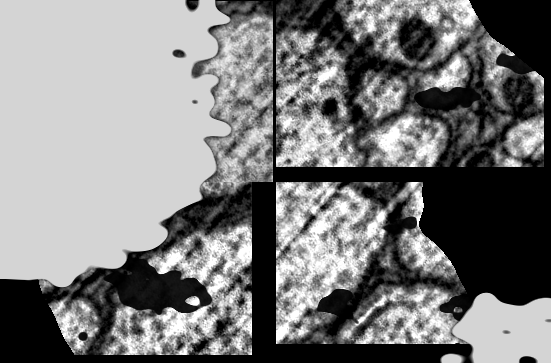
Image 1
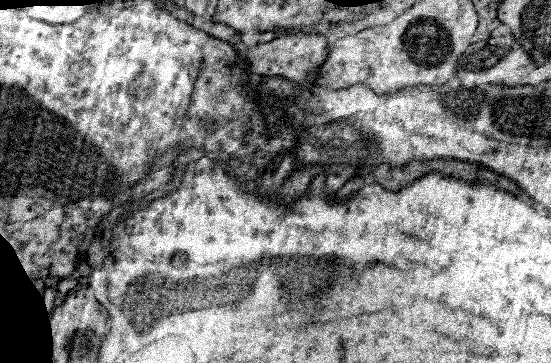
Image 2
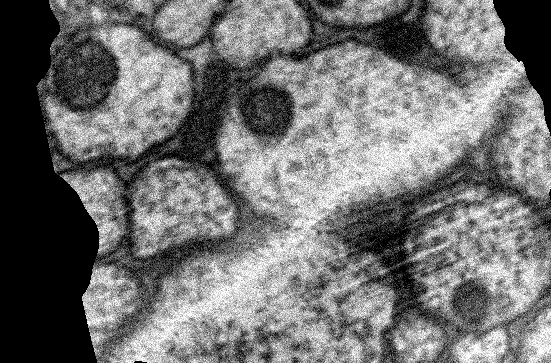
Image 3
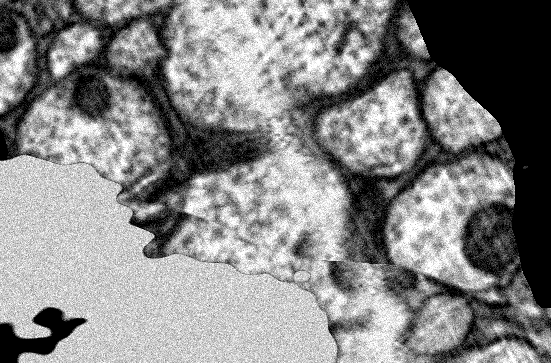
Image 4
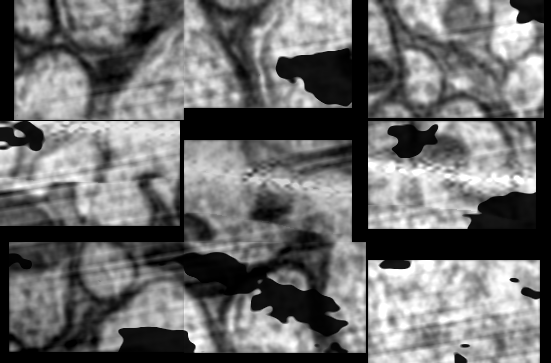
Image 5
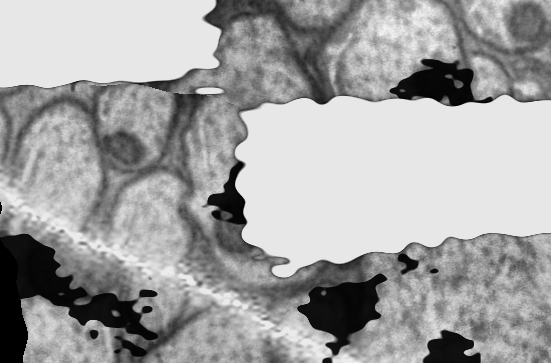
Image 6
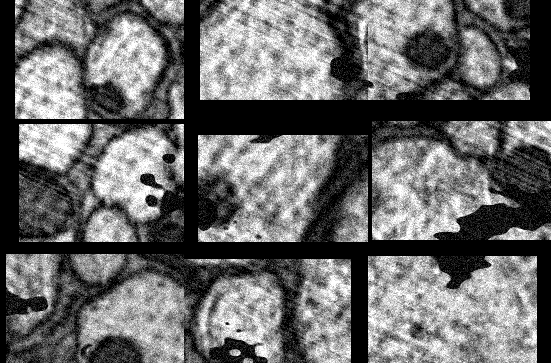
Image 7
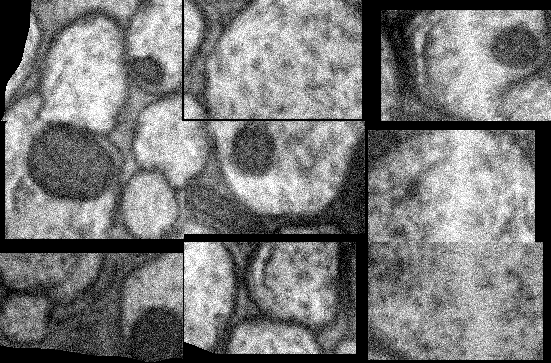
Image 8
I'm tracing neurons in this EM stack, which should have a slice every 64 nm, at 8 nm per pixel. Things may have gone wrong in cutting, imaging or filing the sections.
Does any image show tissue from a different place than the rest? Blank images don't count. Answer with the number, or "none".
2

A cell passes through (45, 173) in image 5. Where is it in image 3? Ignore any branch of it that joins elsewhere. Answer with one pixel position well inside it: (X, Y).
(263, 21)

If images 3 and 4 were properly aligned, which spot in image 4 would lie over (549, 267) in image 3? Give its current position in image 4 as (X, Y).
(22, 144)

